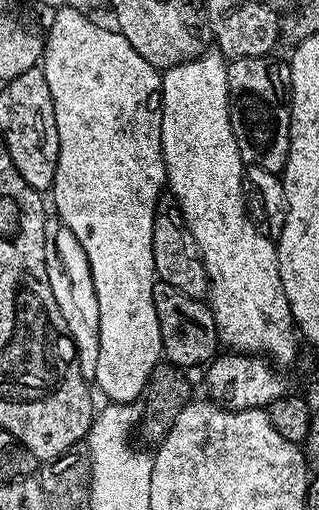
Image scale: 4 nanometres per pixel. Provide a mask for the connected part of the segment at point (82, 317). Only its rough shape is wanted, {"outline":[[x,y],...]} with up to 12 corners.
{"outline":[[45,226],[46,277],[95,380],[100,314],[88,258],[76,235]]}

